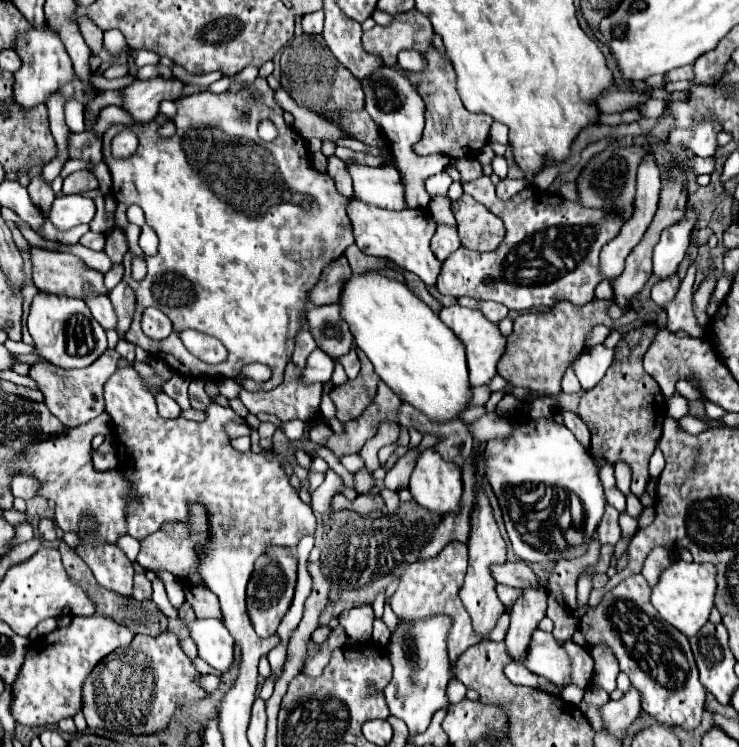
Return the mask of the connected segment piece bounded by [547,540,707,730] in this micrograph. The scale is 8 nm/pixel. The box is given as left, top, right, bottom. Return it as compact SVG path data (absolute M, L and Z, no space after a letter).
M589 542L585 556L575 560L559 560L549 582L549 606L547 616L555 622L553 636L559 642L575 642L585 650L591 650L597 644L607 644L613 648L613 654L619 660L621 670L629 676L631 686L641 692L641 708L653 720L665 726L681 726L683 730L695 730L701 724L705 712L705 686L699 682L699 672L689 648L689 640L677 628L663 622L657 616L657 610L651 604L651 588L647 580L631 576L619 582L611 592L607 592L597 608L577 606L575 586L577 574L599 561L600 543Z

